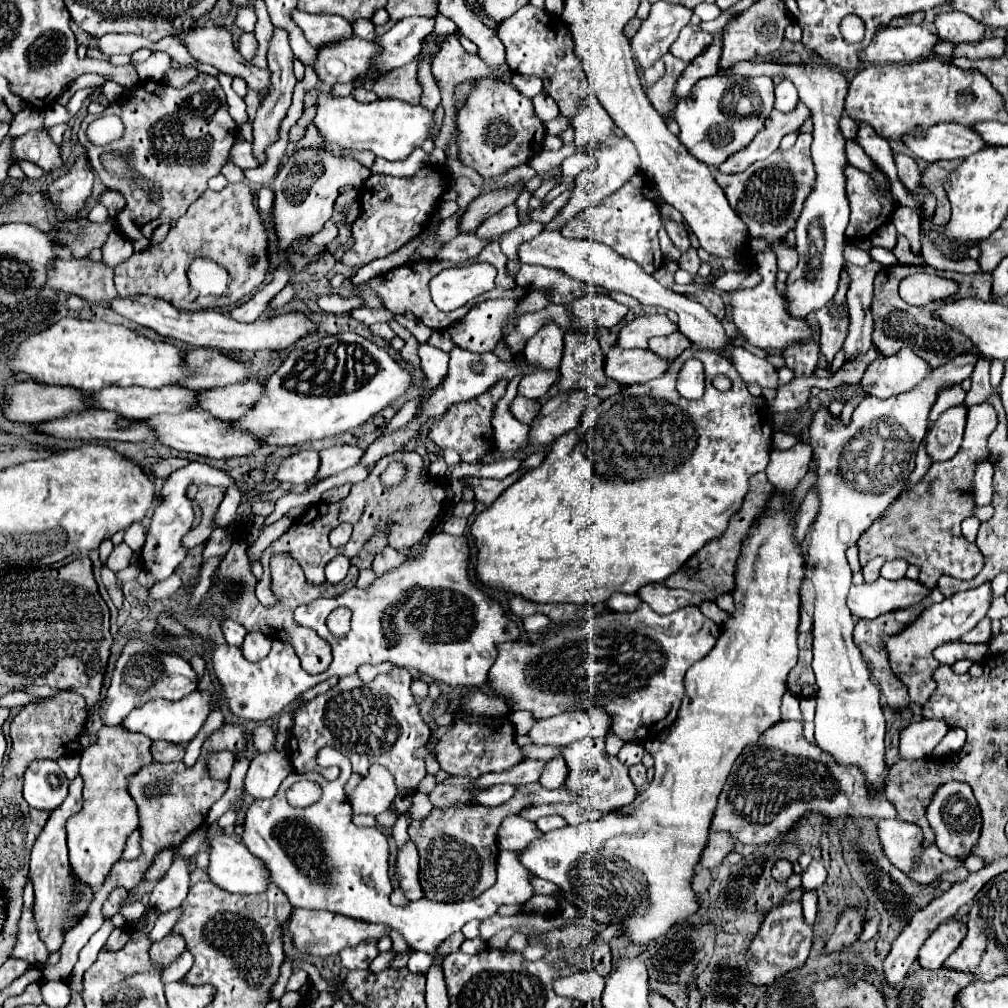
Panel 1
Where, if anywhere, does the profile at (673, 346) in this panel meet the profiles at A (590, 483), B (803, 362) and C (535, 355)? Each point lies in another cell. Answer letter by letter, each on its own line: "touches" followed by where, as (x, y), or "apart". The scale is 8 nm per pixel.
A: touches (682, 351)
B: apart
C: apart

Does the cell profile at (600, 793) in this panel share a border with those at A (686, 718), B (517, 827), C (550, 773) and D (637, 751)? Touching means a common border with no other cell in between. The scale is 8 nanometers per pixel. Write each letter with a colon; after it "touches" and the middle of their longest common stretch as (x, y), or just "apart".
A: touches (605, 814)
B: touches (527, 819)
C: touches (568, 770)
D: touches (621, 762)

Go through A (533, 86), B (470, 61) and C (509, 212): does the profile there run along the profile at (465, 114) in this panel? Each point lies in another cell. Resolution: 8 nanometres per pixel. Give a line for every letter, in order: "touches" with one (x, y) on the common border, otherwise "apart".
A: touches (519, 90)
B: touches (490, 77)
C: apart

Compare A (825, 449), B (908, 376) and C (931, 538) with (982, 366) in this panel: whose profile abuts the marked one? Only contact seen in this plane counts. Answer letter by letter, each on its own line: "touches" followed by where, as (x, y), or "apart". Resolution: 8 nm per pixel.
A: touches (973, 366)
B: apart
C: touches (976, 404)

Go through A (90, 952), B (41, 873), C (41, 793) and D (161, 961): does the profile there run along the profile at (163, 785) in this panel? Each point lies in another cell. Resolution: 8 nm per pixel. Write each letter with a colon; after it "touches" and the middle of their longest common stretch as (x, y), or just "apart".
A: touches (83, 947)
B: touches (86, 909)
C: apart
D: apart

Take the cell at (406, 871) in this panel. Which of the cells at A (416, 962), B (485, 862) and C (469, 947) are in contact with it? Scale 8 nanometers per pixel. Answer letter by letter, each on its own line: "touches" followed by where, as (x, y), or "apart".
A: apart
B: touches (418, 867)
C: apart

